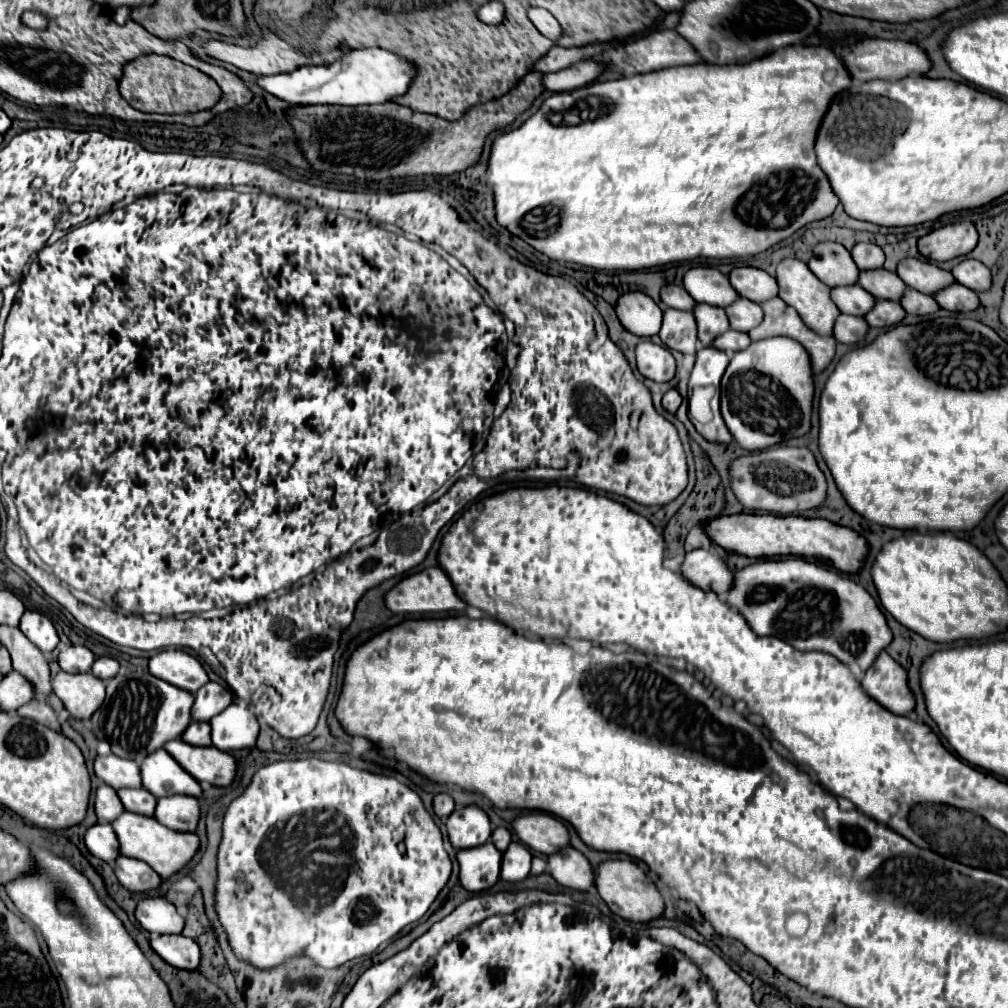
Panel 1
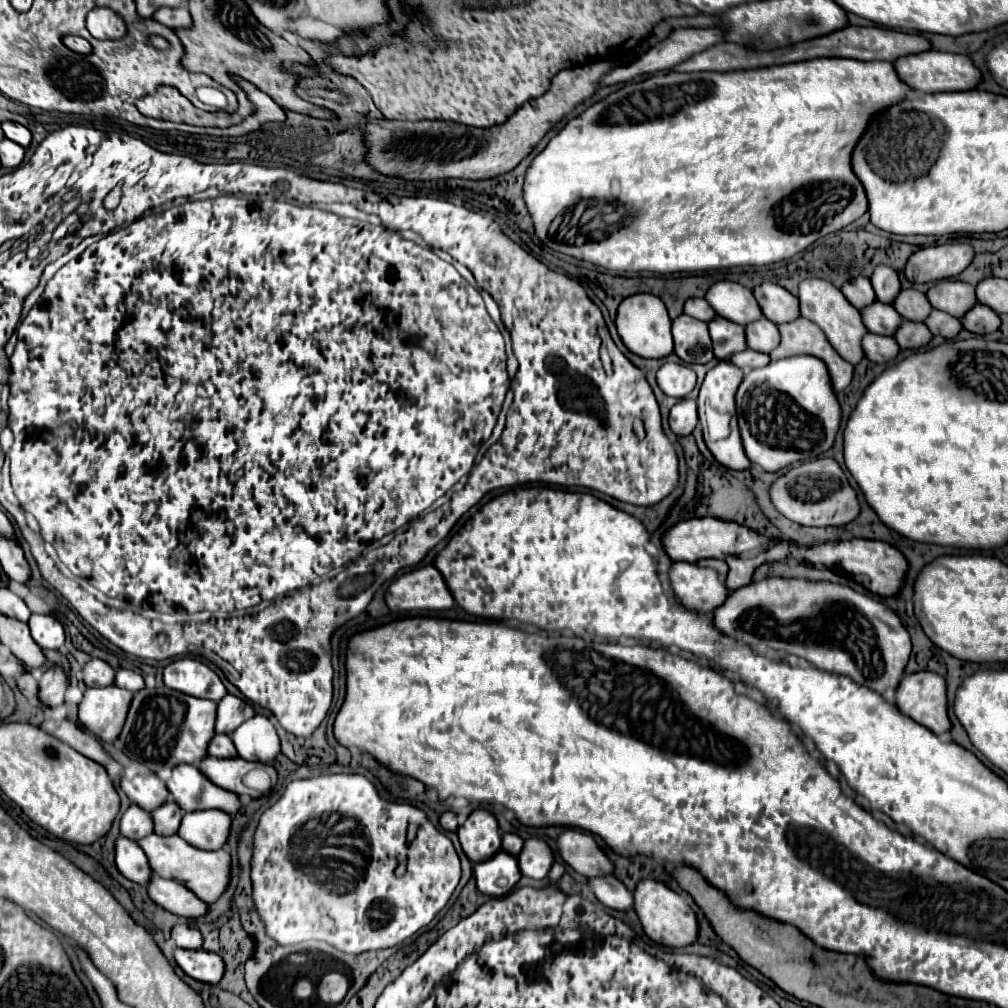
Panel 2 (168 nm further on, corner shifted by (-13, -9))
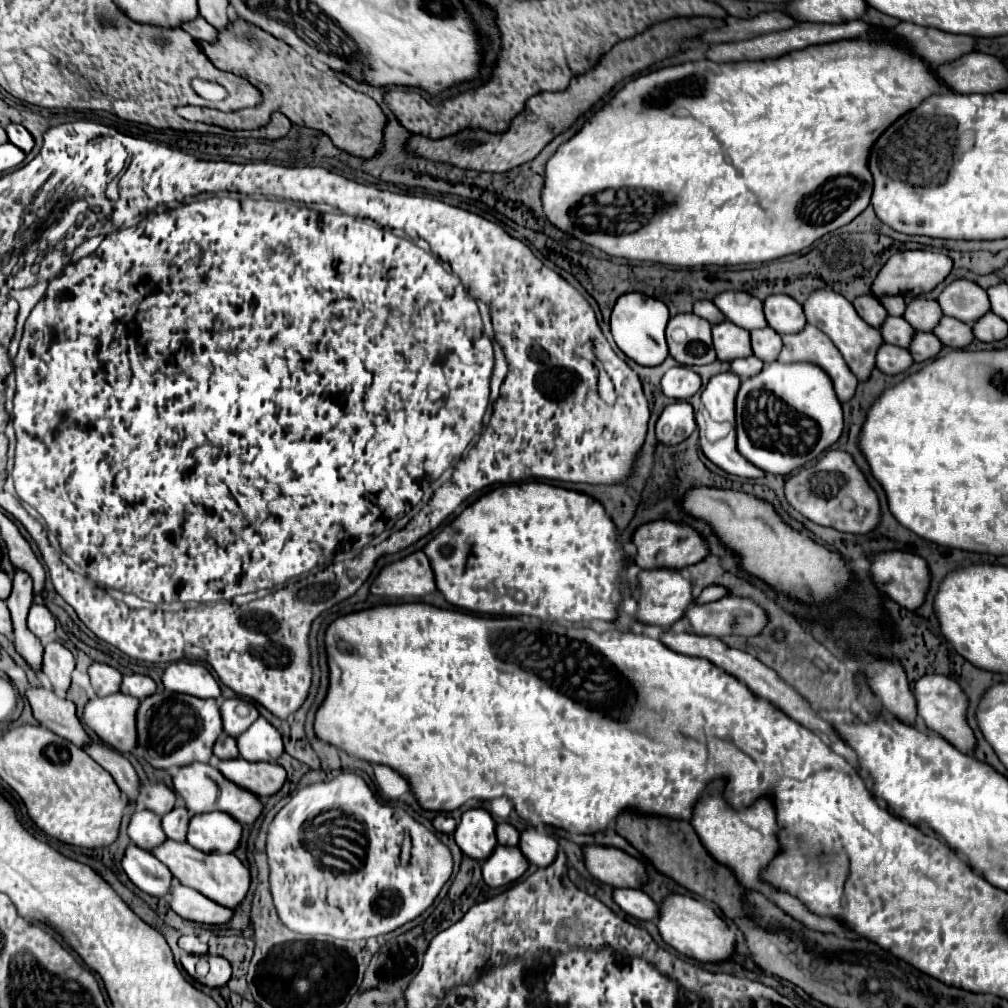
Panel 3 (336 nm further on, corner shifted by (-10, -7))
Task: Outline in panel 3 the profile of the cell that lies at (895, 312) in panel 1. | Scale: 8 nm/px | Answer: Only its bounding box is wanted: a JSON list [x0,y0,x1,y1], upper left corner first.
[908,332,942,362]

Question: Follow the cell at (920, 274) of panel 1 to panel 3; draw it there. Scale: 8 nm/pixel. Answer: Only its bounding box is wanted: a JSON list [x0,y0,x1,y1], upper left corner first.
[938,280,990,326]

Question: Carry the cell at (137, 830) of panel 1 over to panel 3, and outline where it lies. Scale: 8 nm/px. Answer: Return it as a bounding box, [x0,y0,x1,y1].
[152,840,250,908]

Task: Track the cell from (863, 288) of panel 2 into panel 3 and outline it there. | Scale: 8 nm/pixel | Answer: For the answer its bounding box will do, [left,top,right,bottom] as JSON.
[852,294,888,328]

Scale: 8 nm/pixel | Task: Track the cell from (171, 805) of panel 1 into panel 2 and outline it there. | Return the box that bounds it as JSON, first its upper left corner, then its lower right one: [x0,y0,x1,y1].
[179,810,231,850]

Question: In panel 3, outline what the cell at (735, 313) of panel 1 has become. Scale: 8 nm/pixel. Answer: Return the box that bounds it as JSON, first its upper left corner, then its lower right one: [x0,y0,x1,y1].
[750,326,782,364]

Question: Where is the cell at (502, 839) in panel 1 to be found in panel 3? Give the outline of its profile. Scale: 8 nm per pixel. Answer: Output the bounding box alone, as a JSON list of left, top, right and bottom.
[496,822,520,846]

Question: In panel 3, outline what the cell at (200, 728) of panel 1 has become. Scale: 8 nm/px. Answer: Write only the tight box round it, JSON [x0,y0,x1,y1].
[214,734,238,760]

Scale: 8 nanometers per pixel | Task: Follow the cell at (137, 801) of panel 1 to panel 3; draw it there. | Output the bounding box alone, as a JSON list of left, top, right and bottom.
[162,808,190,842]

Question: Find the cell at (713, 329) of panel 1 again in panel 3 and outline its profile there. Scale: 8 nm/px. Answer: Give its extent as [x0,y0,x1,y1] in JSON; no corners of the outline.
[712,322,750,362]

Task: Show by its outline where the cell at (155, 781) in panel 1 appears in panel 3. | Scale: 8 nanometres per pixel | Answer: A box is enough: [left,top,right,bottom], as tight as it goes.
[172,762,262,824]

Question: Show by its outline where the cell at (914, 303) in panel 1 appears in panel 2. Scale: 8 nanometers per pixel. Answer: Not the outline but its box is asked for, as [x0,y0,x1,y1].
[925,310,963,338]

